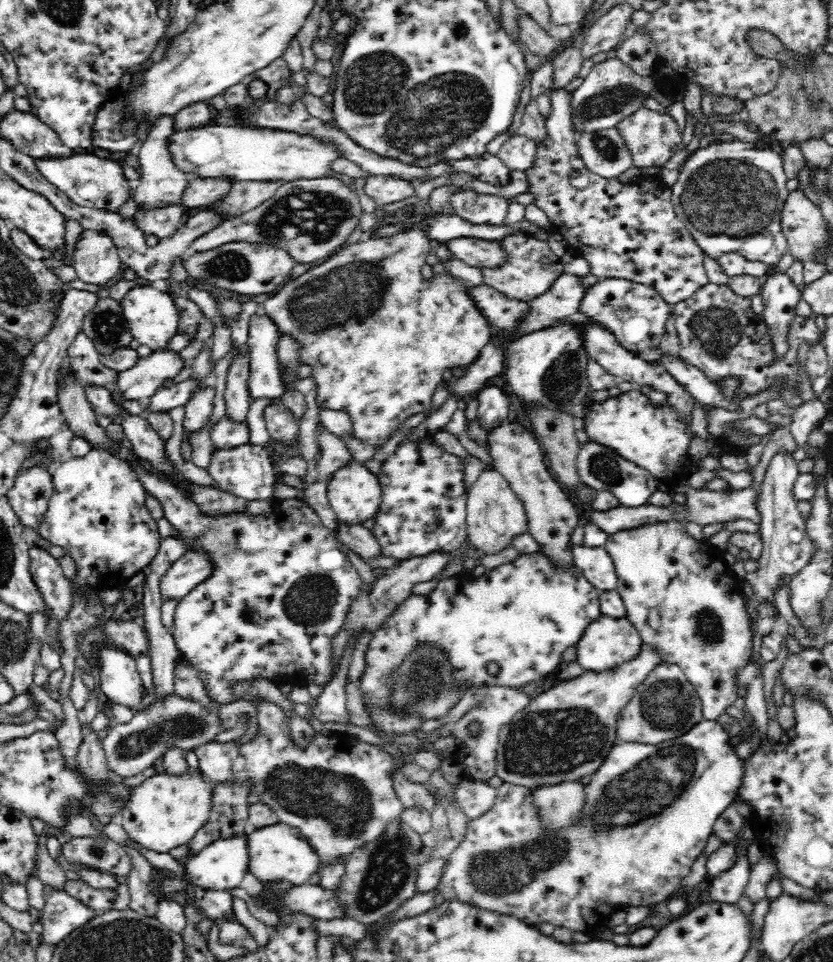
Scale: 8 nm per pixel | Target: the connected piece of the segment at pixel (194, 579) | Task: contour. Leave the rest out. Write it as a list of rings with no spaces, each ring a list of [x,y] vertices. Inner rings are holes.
[[[190,549],[161,578],[162,599],[182,599],[213,575],[215,564],[205,550]]]

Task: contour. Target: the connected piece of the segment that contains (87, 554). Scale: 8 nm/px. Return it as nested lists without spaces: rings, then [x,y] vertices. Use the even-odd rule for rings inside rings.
[[[92,448],[82,458],[69,456],[64,461],[56,464],[52,469],[55,492],[49,501],[48,510],[44,512],[37,533],[42,540],[48,540],[64,548],[65,554],[70,555],[76,563],[76,576],[70,578],[72,607],[66,614],[66,618],[58,619],[56,635],[61,648],[78,648],[78,644],[84,640],[84,634],[90,632],[92,626],[96,626],[106,610],[106,604],[96,602],[102,590],[108,588],[124,588],[124,584],[140,572],[144,566],[151,564],[160,548],[162,536],[158,531],[157,521],[151,516],[146,507],[149,494],[139,480],[137,473],[122,459],[112,456],[108,451],[100,448]],[[72,588],[80,588],[86,596],[80,598],[72,592]]]

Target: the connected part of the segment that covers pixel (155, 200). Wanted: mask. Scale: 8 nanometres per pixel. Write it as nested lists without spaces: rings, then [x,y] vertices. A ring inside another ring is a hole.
[[[160,118],[160,122],[156,122],[149,130],[145,141],[137,147],[136,154],[141,166],[141,177],[135,184],[133,198],[138,209],[181,205],[182,195],[188,186],[190,177],[182,171],[178,171],[178,167],[172,163],[172,157],[170,157],[168,147],[166,147],[168,134],[175,130],[175,120],[173,118]]]

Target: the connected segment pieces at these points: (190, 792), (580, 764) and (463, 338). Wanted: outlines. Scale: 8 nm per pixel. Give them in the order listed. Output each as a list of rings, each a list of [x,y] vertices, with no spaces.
[[[202,772],[187,775],[156,773],[131,789],[119,811],[118,821],[128,836],[142,848],[158,854],[170,852],[176,846],[189,844],[208,822],[212,808],[212,784]]]
[[[642,642],[640,652],[632,660],[624,662],[614,670],[602,673],[584,671],[578,678],[560,681],[547,691],[536,695],[528,706],[517,712],[512,720],[500,729],[496,776],[504,783],[533,789],[578,781],[583,776],[592,774],[604,762],[614,746],[617,736],[616,720],[620,711],[633,699],[637,688],[645,682],[648,674],[662,663],[664,662],[659,648]]]
[[[422,229],[383,239],[356,237],[337,249],[324,264],[281,285],[262,304],[281,332],[300,343],[298,362],[312,366],[319,408],[346,412],[352,421],[353,435],[374,447],[386,444],[408,416],[430,408],[444,371],[459,372],[472,364],[496,333],[474,307],[464,280],[451,275],[446,262],[433,265],[431,278],[422,277],[420,269],[426,264],[429,250],[430,243]]]

